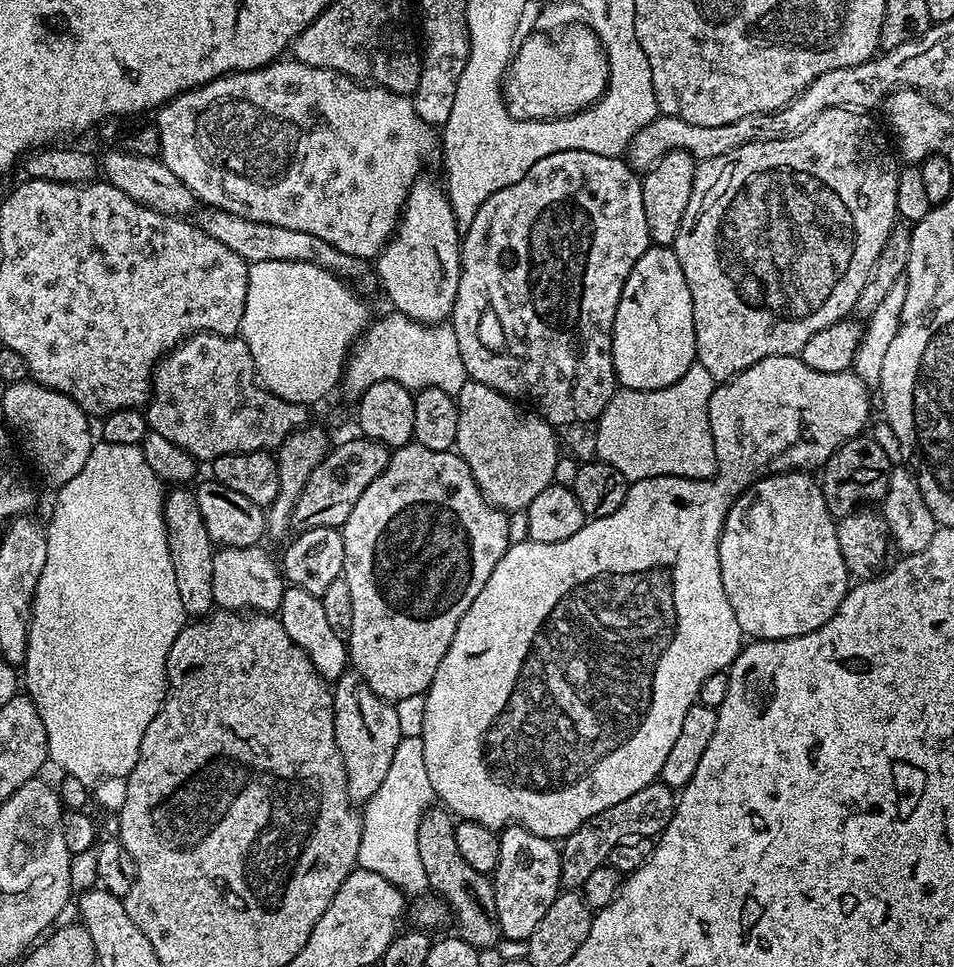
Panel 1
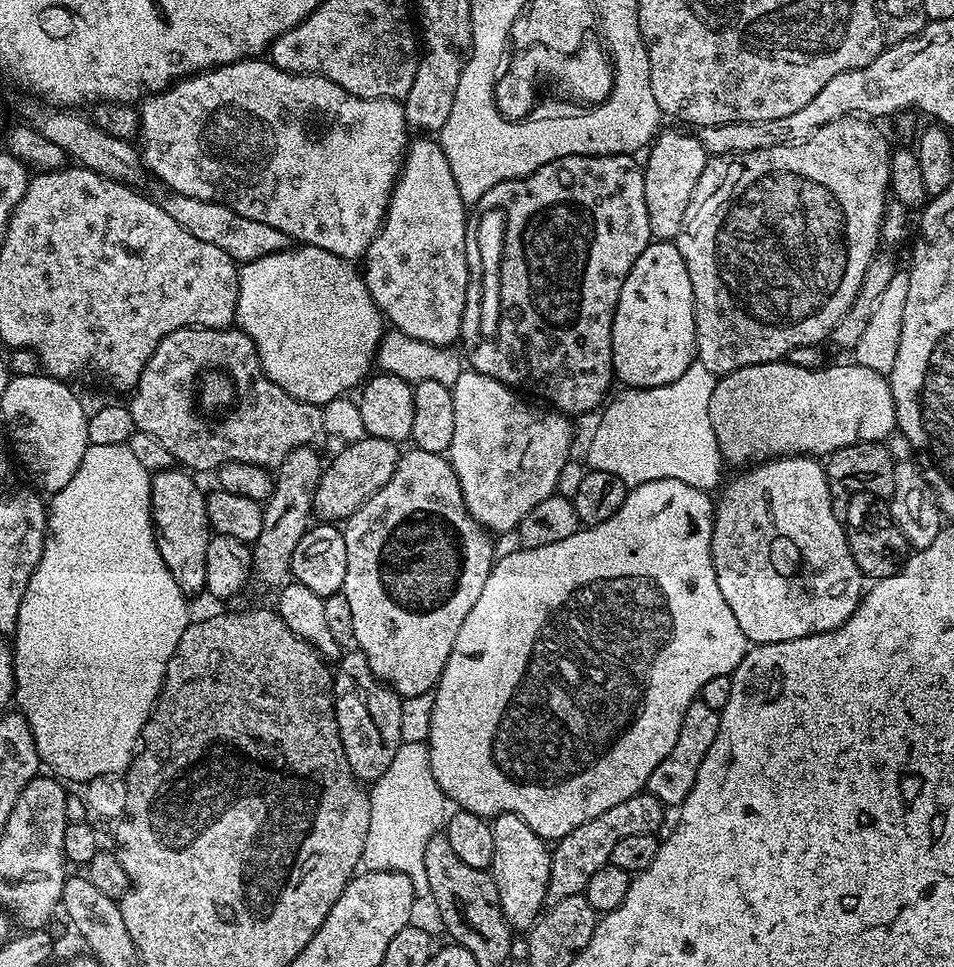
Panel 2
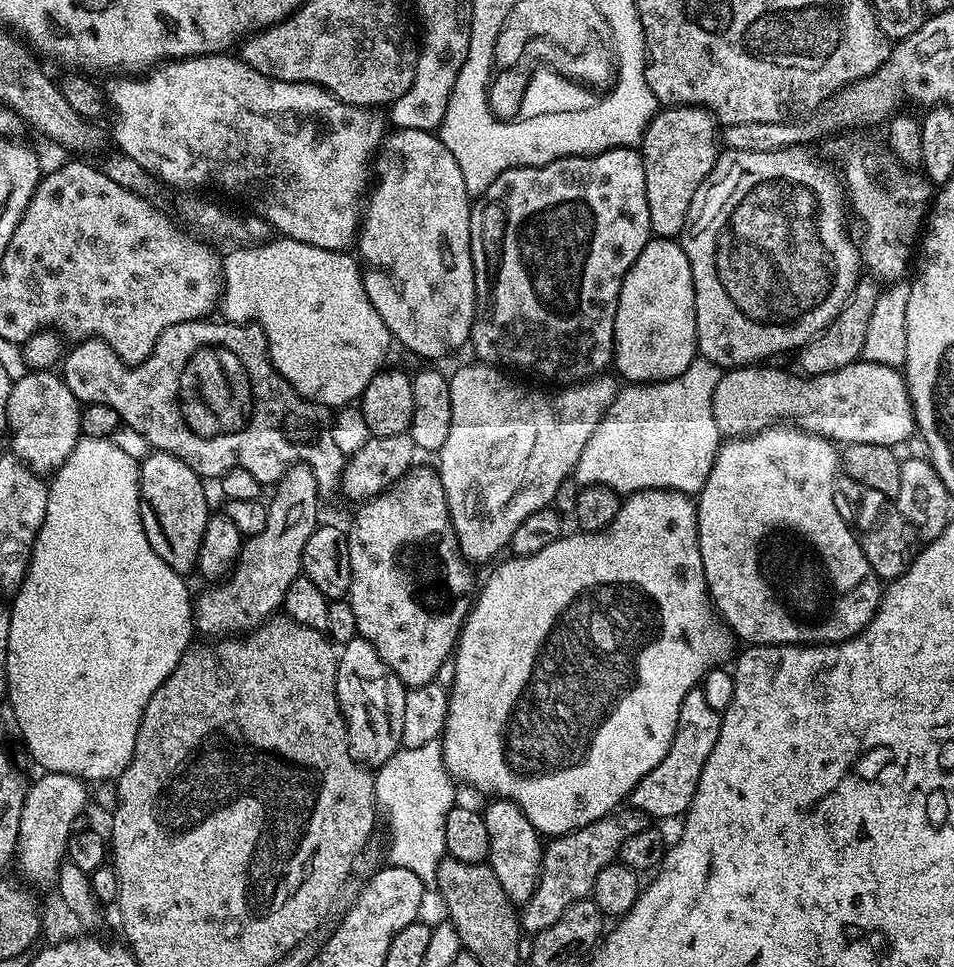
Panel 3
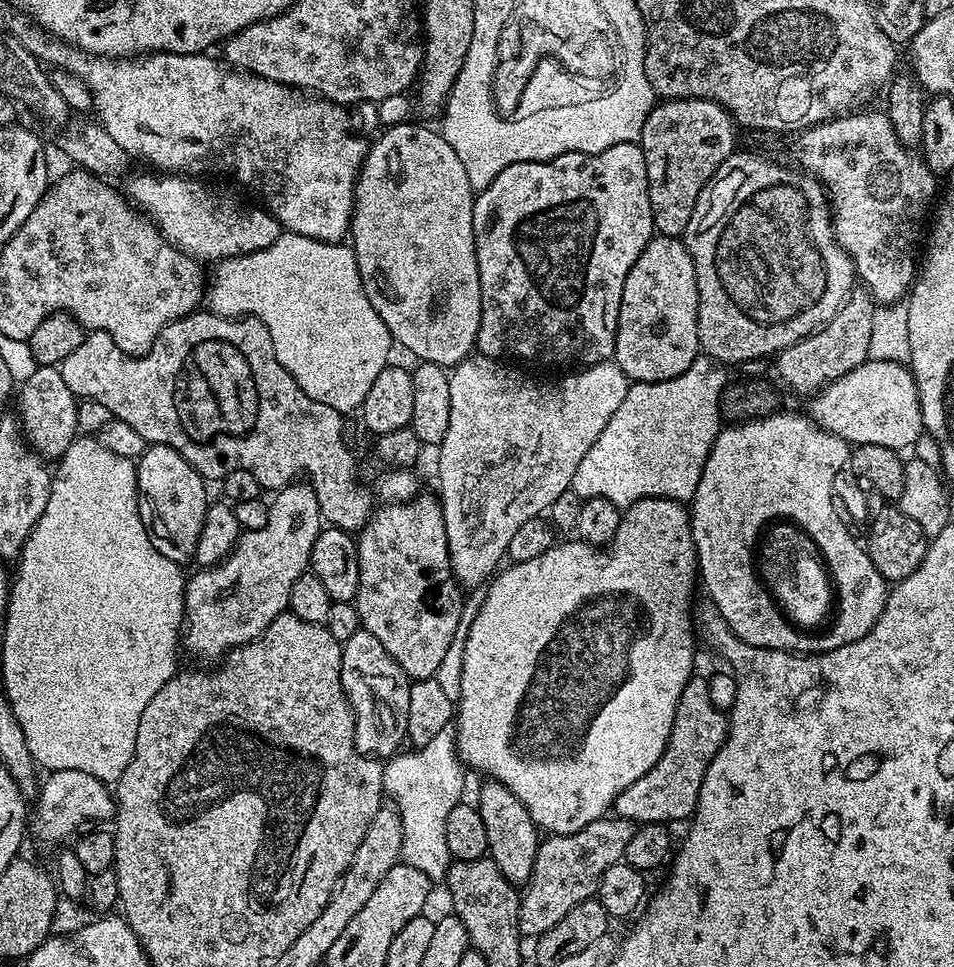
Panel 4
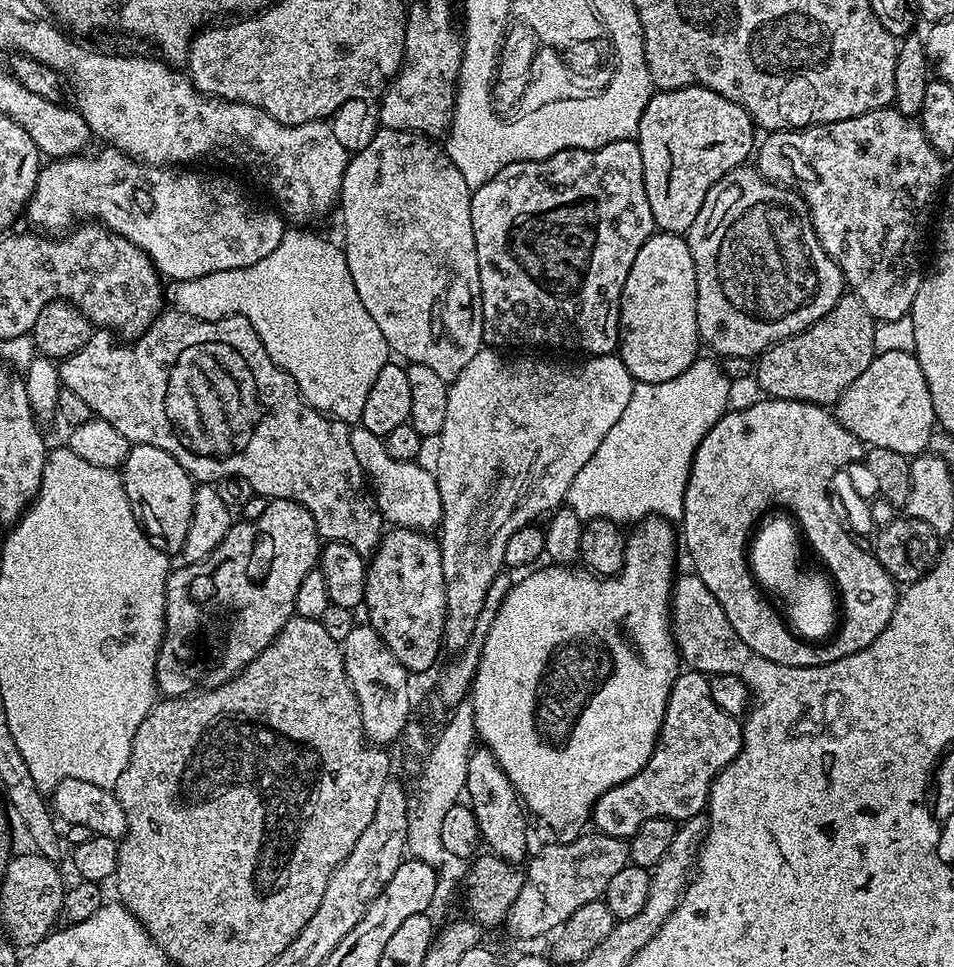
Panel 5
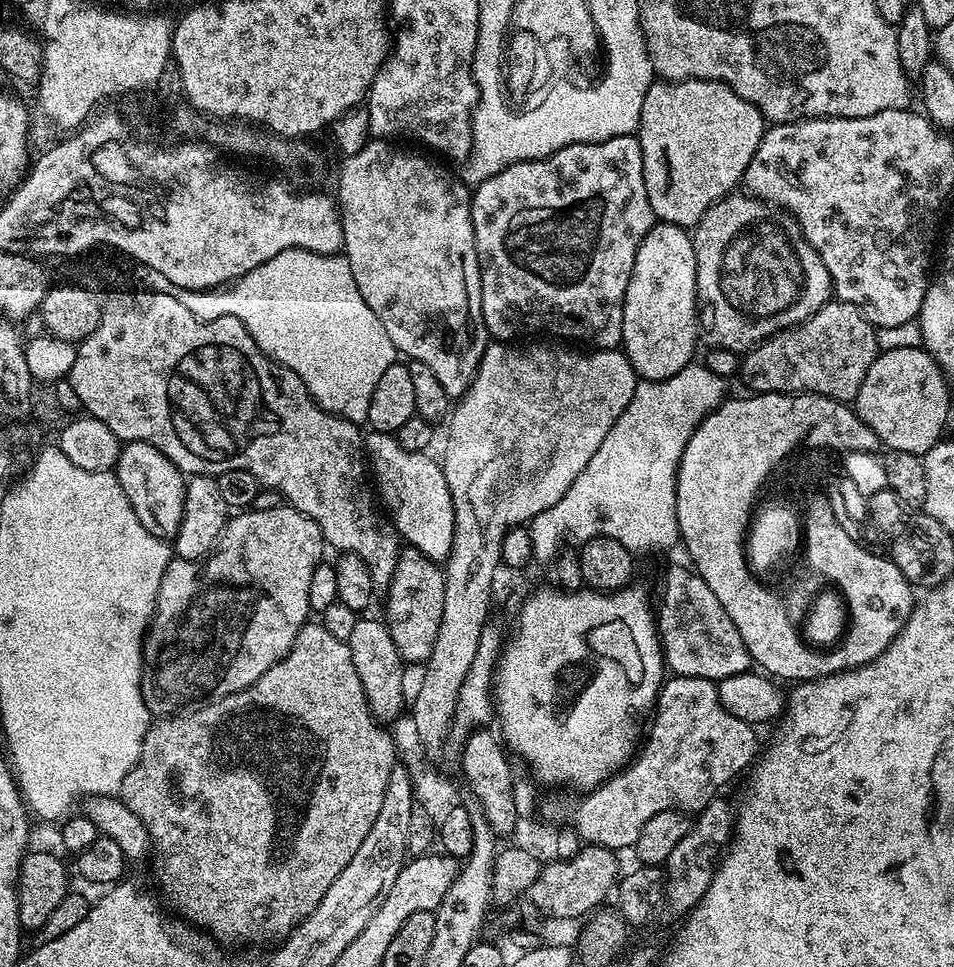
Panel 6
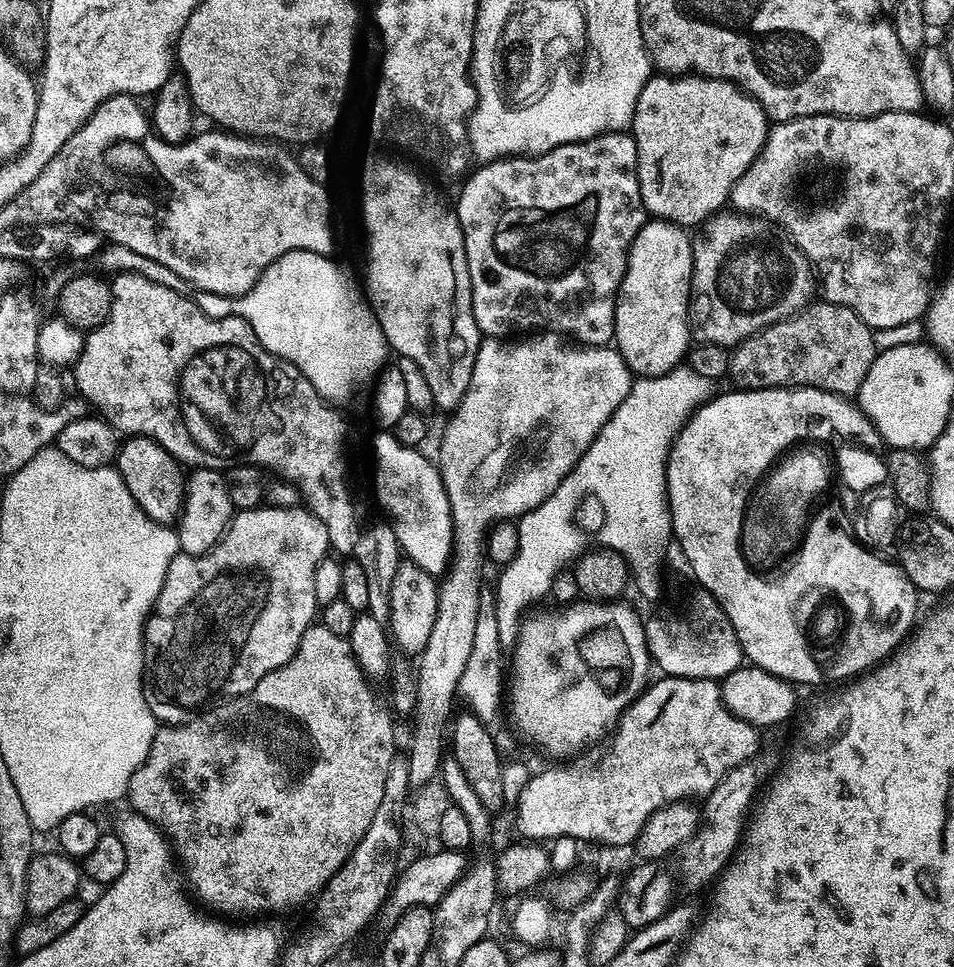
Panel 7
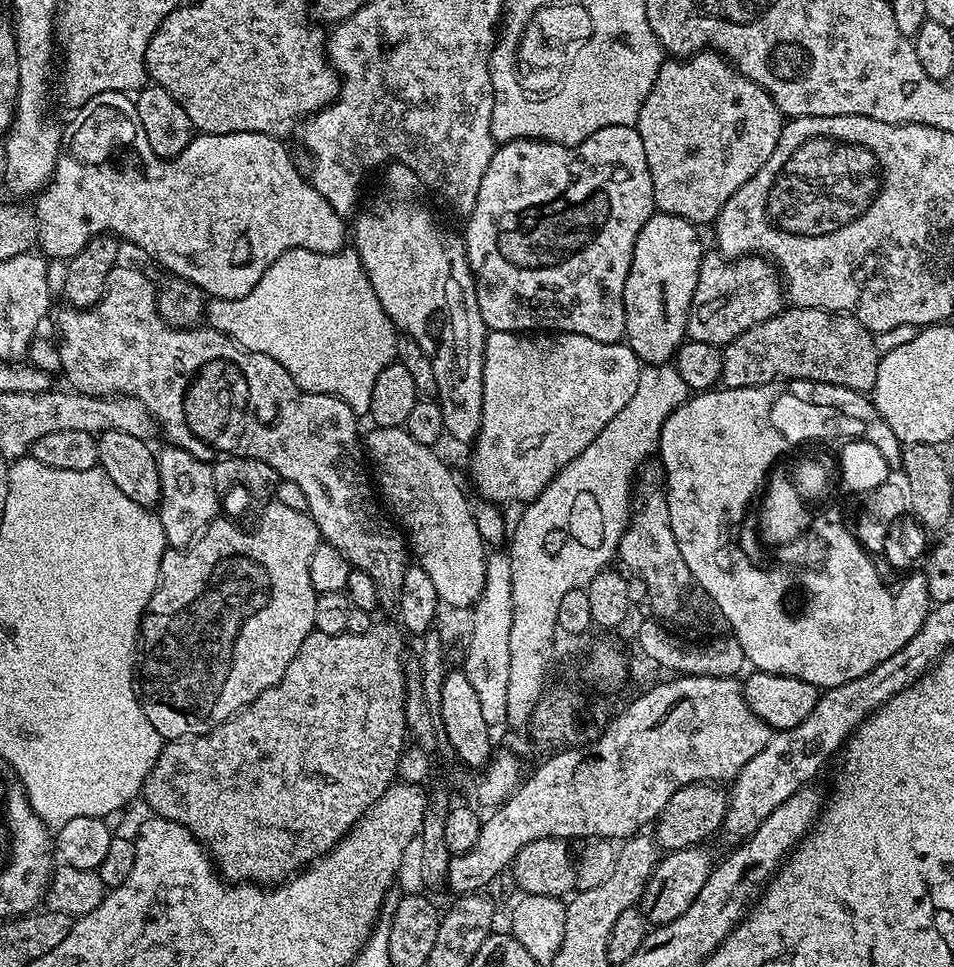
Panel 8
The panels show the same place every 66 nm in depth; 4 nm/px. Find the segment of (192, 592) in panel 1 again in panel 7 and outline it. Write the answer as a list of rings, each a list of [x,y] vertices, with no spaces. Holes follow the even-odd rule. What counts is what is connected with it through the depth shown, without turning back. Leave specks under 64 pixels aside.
[[[129,435],[125,440],[128,441],[119,445],[114,467],[126,484],[126,490],[130,490],[134,502],[138,502],[140,511],[150,520],[171,525],[179,517],[182,507],[182,476],[180,480],[181,469],[177,461],[172,459],[172,455],[163,446],[155,444],[148,436]]]

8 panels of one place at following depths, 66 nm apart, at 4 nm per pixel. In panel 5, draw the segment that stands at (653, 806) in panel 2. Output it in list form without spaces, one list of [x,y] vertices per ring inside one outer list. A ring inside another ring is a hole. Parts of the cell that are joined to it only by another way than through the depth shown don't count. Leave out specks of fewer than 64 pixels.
[[[588,830],[573,840],[551,843],[527,861],[522,890],[502,925],[516,940],[536,940],[547,932],[555,933],[574,910],[601,899],[610,878],[630,862],[628,840],[605,832]]]

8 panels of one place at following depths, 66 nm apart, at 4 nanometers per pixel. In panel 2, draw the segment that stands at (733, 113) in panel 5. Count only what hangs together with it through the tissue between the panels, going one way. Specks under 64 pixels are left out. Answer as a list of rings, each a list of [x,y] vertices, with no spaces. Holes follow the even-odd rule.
[[[679,127],[667,128],[653,139],[646,152],[648,161],[643,161],[642,167],[646,190],[646,218],[650,222],[650,230],[656,240],[672,242],[682,230],[686,206],[690,206],[694,186],[698,186],[698,178],[702,178],[702,170],[709,162],[710,153],[702,146],[699,135],[692,133],[691,136],[688,133],[691,131],[681,130]]]

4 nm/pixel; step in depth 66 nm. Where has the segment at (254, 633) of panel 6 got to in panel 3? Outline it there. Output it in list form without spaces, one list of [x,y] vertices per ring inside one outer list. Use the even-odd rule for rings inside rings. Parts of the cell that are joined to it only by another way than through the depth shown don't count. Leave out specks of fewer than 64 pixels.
[[[294,464],[292,467],[286,470],[284,477],[275,485],[272,500],[267,501],[268,513],[266,514],[266,526],[262,526],[262,530],[258,534],[247,537],[241,543],[240,546],[240,557],[236,559],[235,565],[230,573],[230,575],[223,582],[217,583],[215,586],[209,587],[212,588],[209,592],[204,592],[194,604],[194,624],[197,629],[200,628],[204,632],[209,632],[209,637],[218,638],[223,634],[244,634],[249,630],[260,627],[265,620],[269,619],[273,615],[272,612],[275,608],[279,609],[284,603],[286,598],[286,590],[290,590],[290,582],[294,582],[297,576],[301,575],[300,563],[302,562],[302,546],[306,546],[306,538],[310,538],[310,534],[316,527],[318,527],[318,519],[316,520],[316,515],[320,512],[320,496],[322,496],[322,490],[316,484],[316,476],[312,473],[312,468],[309,464]]]

